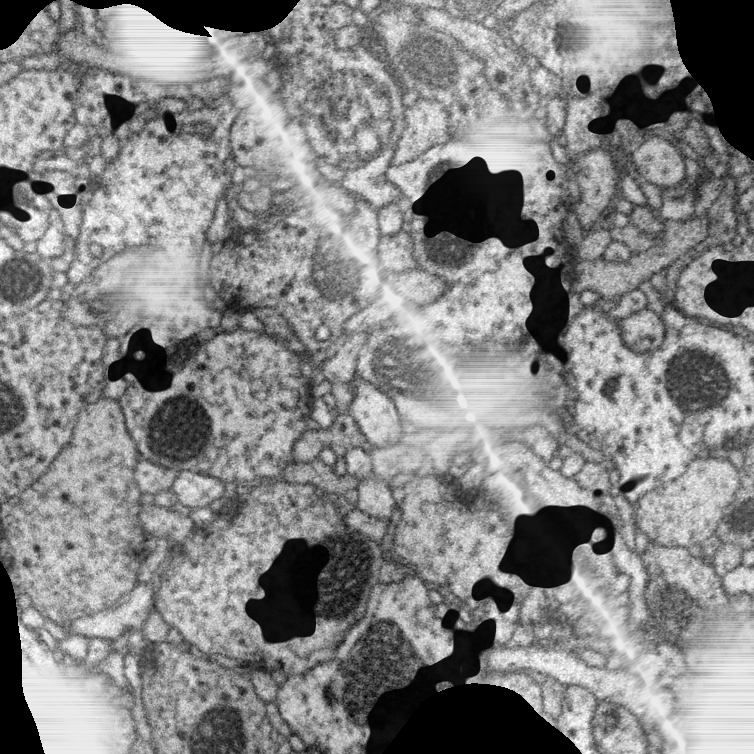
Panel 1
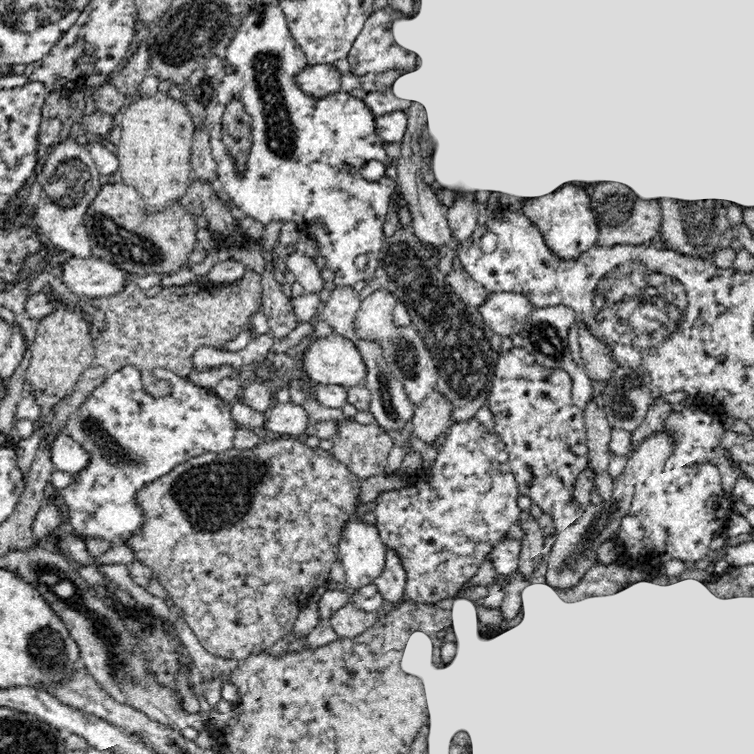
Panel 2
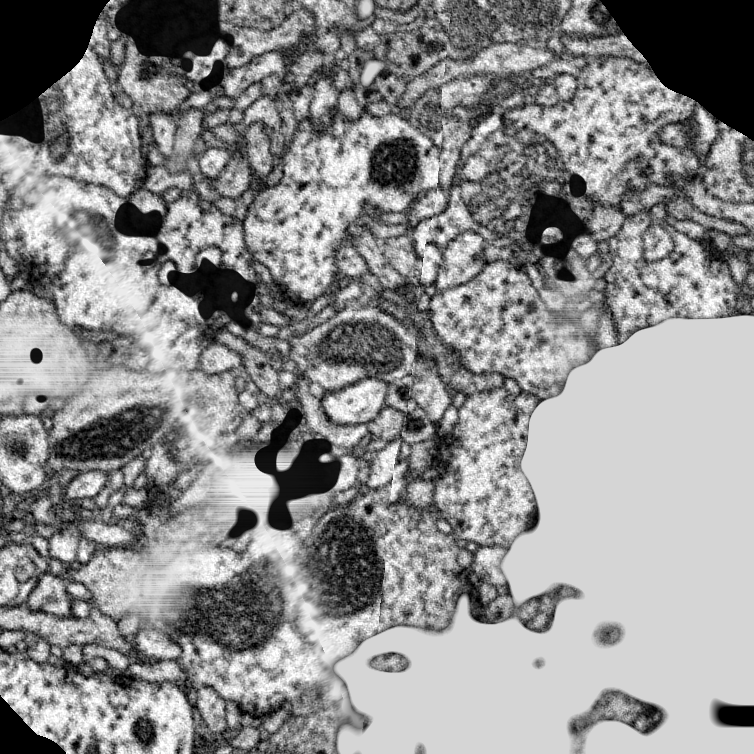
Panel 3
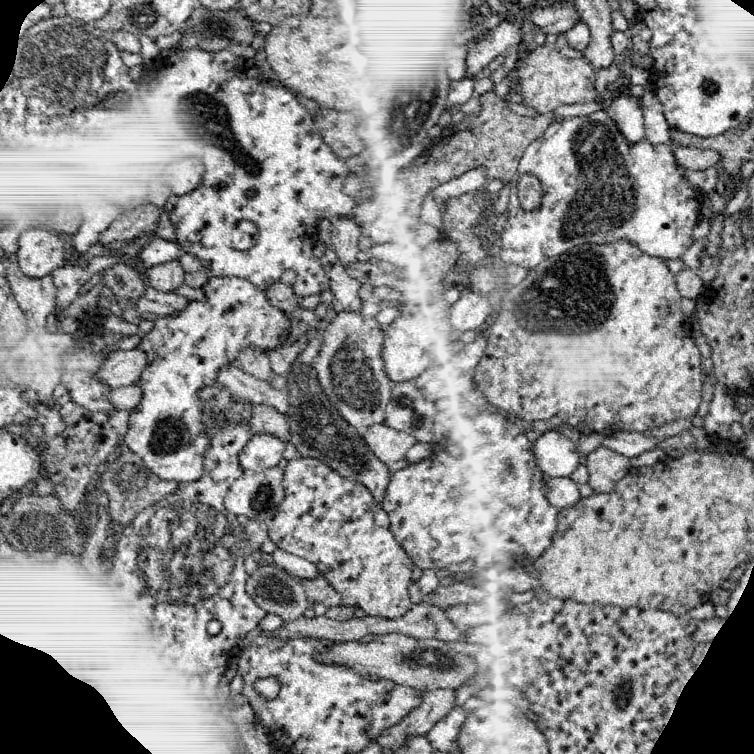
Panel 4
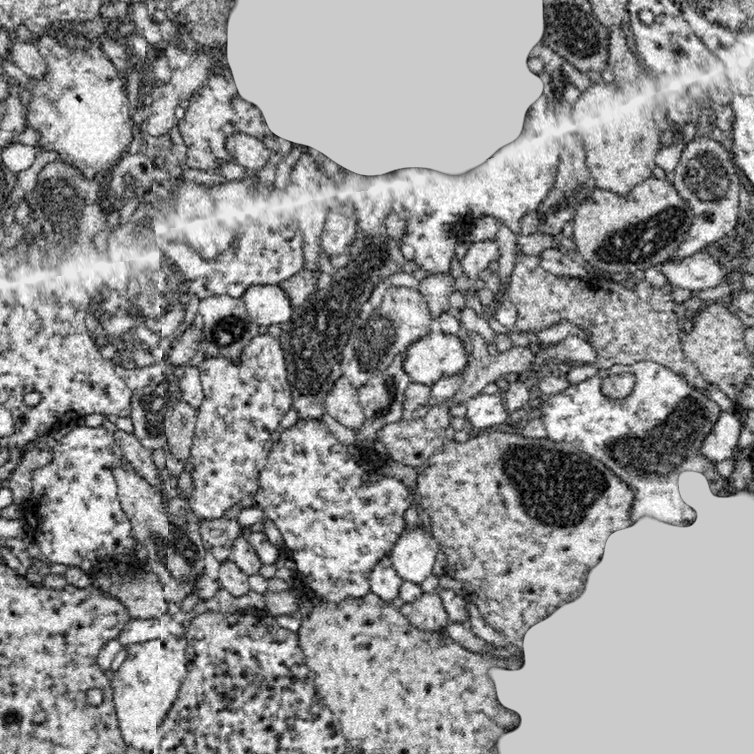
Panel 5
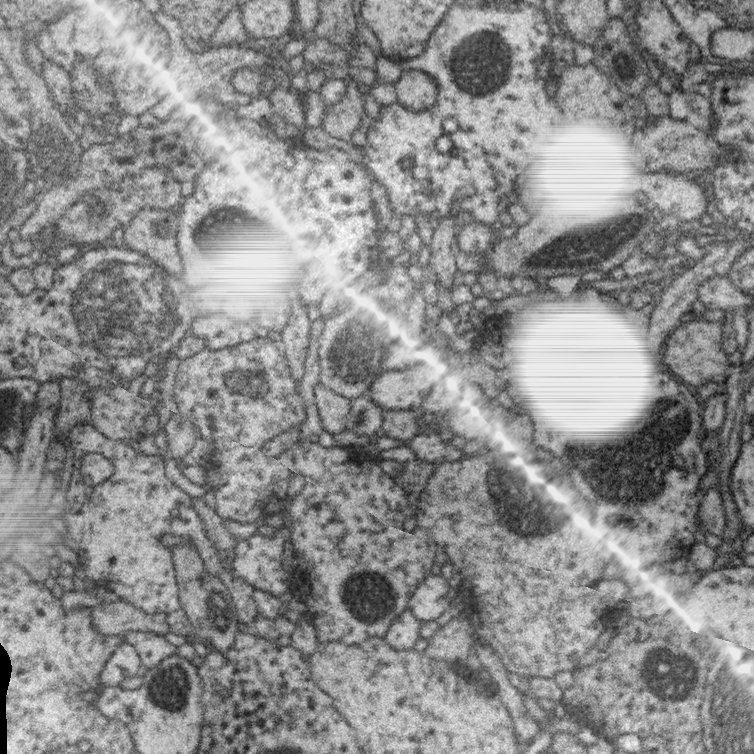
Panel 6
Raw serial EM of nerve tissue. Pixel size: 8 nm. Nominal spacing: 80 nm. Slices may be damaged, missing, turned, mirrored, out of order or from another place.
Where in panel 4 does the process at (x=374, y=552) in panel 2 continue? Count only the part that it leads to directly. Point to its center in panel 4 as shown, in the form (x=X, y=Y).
(x=558, y=456)

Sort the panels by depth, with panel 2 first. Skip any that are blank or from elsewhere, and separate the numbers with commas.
2, 5, 4, 3, 6, 1

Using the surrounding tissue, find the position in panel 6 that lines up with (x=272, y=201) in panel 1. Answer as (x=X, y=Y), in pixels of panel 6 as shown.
(x=189, y=429)

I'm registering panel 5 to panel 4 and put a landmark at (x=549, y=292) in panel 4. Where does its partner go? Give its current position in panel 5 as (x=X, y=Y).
(x=544, y=465)

